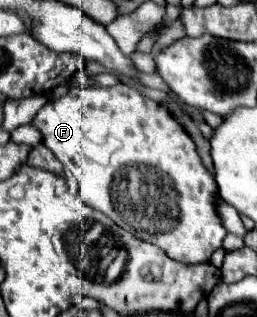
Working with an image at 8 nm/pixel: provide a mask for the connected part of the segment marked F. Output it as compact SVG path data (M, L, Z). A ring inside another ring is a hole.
M122 83L108 89L70 89L64 97L48 101L32 123L40 129L42 143L56 155L64 169L76 177L80 197L122 229L164 249L168 257L184 265L208 263L212 253L222 247L228 231L218 213L222 197L218 195L216 181L202 165L190 135L174 121L162 103L142 97L136 89Z

